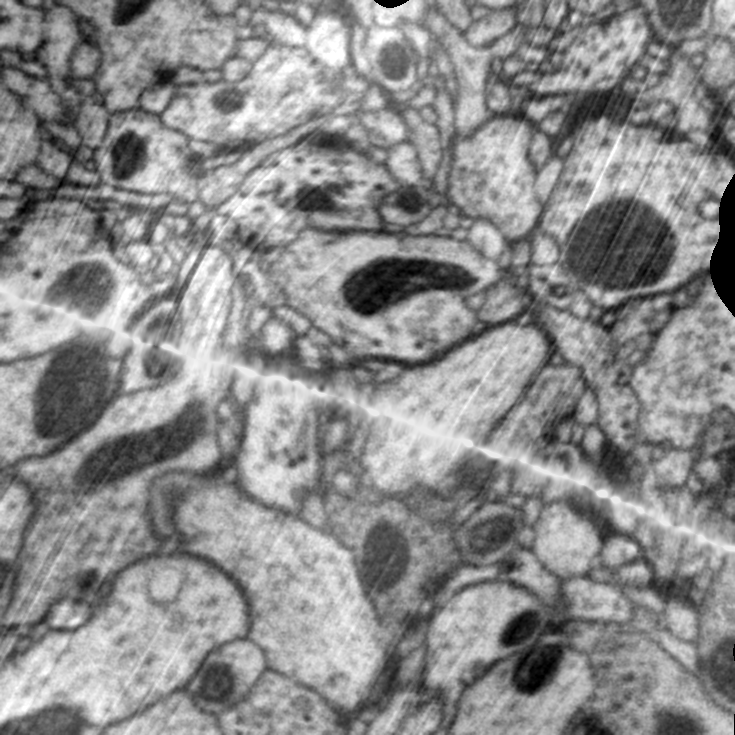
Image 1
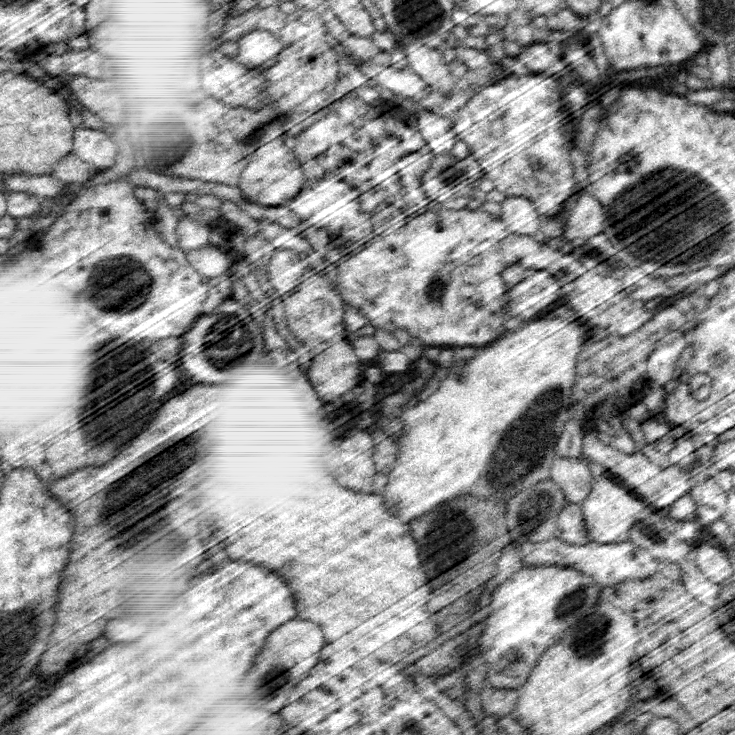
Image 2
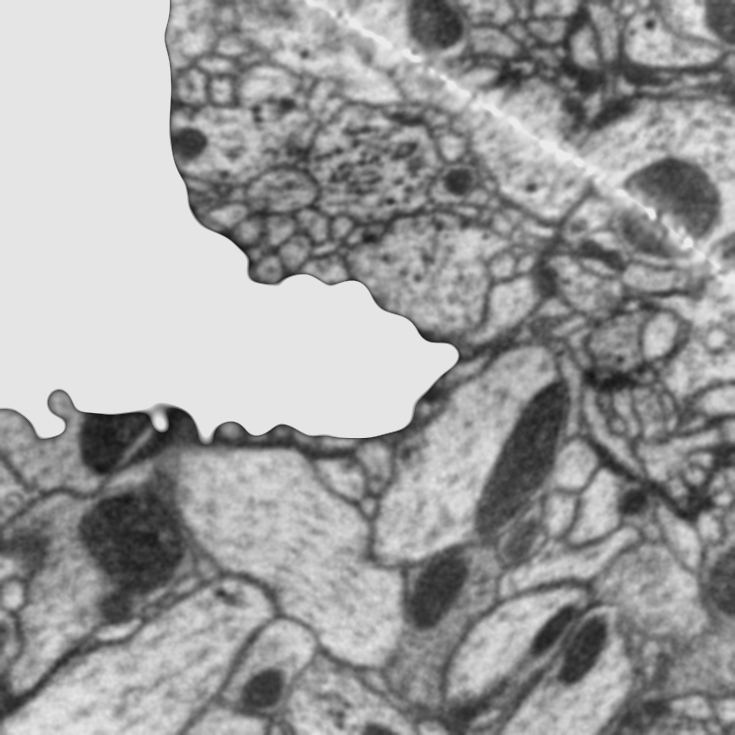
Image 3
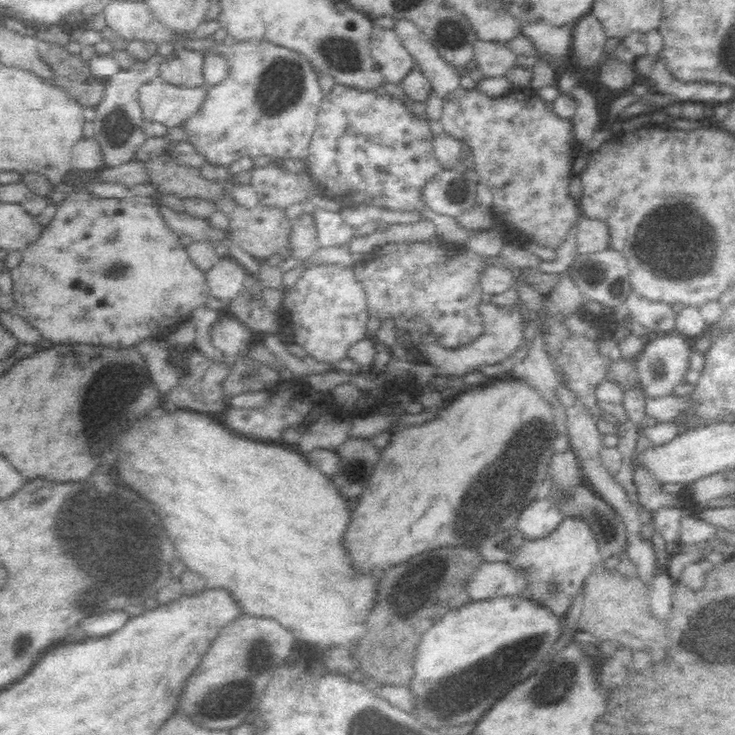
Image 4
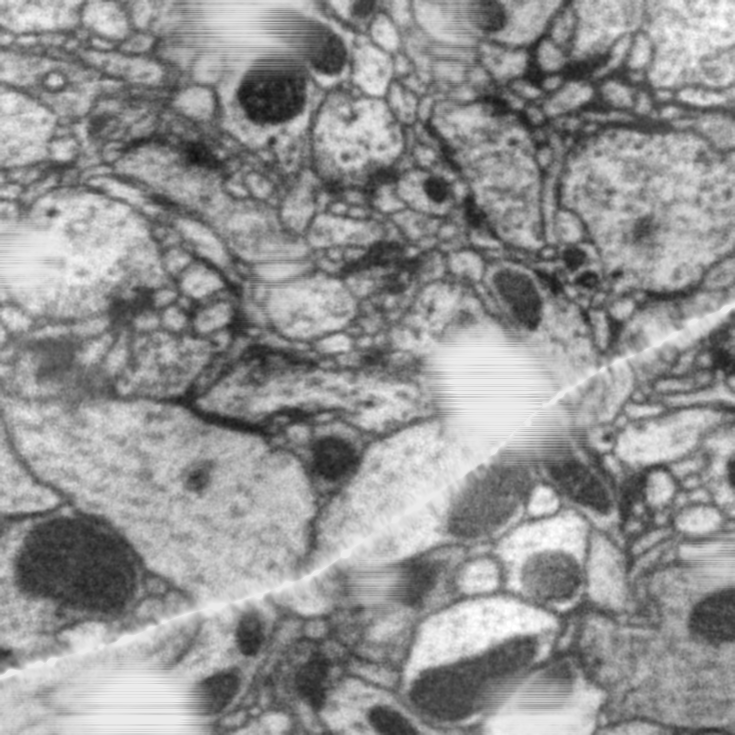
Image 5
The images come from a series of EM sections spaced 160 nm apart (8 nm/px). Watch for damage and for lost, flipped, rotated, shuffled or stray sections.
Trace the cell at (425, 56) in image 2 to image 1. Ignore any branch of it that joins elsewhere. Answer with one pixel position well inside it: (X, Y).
(424, 135)

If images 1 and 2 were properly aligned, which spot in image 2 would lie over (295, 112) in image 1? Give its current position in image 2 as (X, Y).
(331, 83)

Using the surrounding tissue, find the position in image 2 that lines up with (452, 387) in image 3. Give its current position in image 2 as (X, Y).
(446, 374)

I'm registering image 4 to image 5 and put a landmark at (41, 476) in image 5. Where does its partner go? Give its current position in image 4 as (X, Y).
(67, 450)

